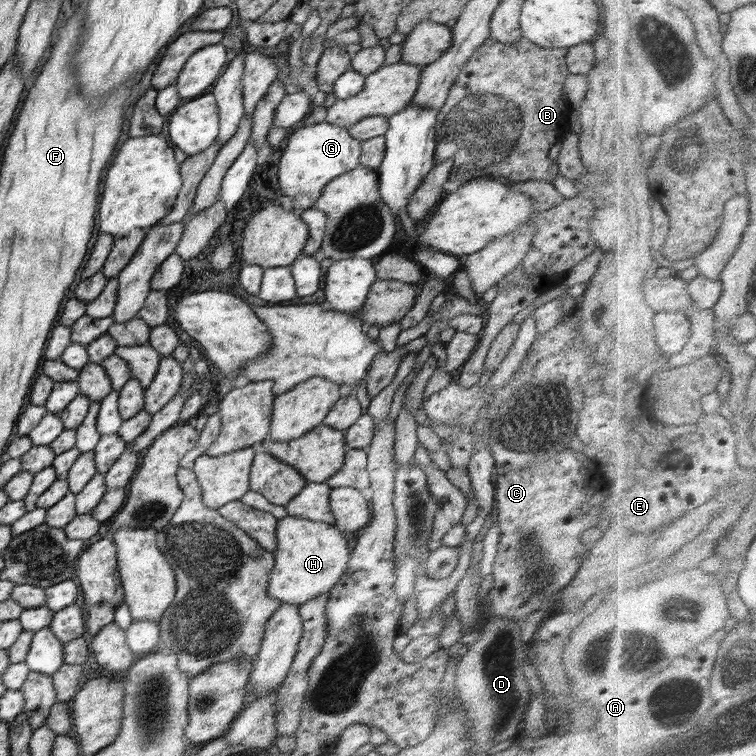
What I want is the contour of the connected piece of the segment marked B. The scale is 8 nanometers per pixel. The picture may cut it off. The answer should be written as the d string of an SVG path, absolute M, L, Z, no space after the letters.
M488 37L480 48L474 51L466 66L461 70L461 73L456 77L455 83L450 89L446 102L439 108L439 116L436 124L437 132L437 147L434 152L434 160L442 162L451 160L453 171L450 172L450 184L466 184L466 181L476 180L480 178L492 178L505 180L507 182L524 182L529 180L552 182L553 178L559 174L557 162L550 160L549 151L561 138L566 136L570 130L569 116L572 108L565 100L563 86L566 77L569 75L567 69L566 56L567 49L563 48L542 48L537 44L530 42L527 38L520 37L512 44L504 44Z

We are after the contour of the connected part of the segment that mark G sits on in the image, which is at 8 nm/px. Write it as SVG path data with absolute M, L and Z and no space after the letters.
M326 122L306 125L288 136L288 144L278 162L278 183L282 195L292 199L293 208L309 209L322 196L324 186L342 173L360 166L362 142L354 139L348 130Z

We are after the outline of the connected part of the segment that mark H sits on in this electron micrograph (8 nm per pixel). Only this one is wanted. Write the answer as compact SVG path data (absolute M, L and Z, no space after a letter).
M288 515L277 520L275 537L275 561L267 584L267 593L274 600L299 607L328 593L344 576L352 542L340 529L320 521Z

